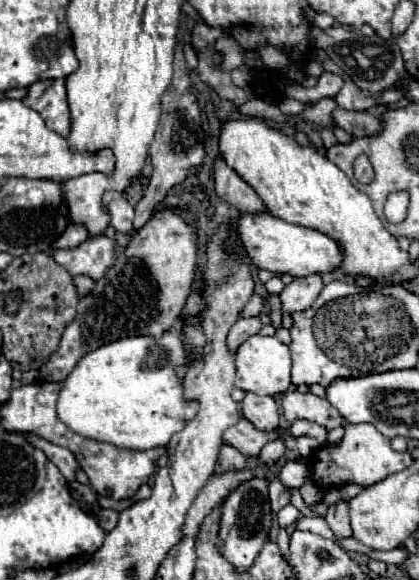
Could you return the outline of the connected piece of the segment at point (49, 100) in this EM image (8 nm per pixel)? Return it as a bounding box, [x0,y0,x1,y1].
[22,79,70,137]

